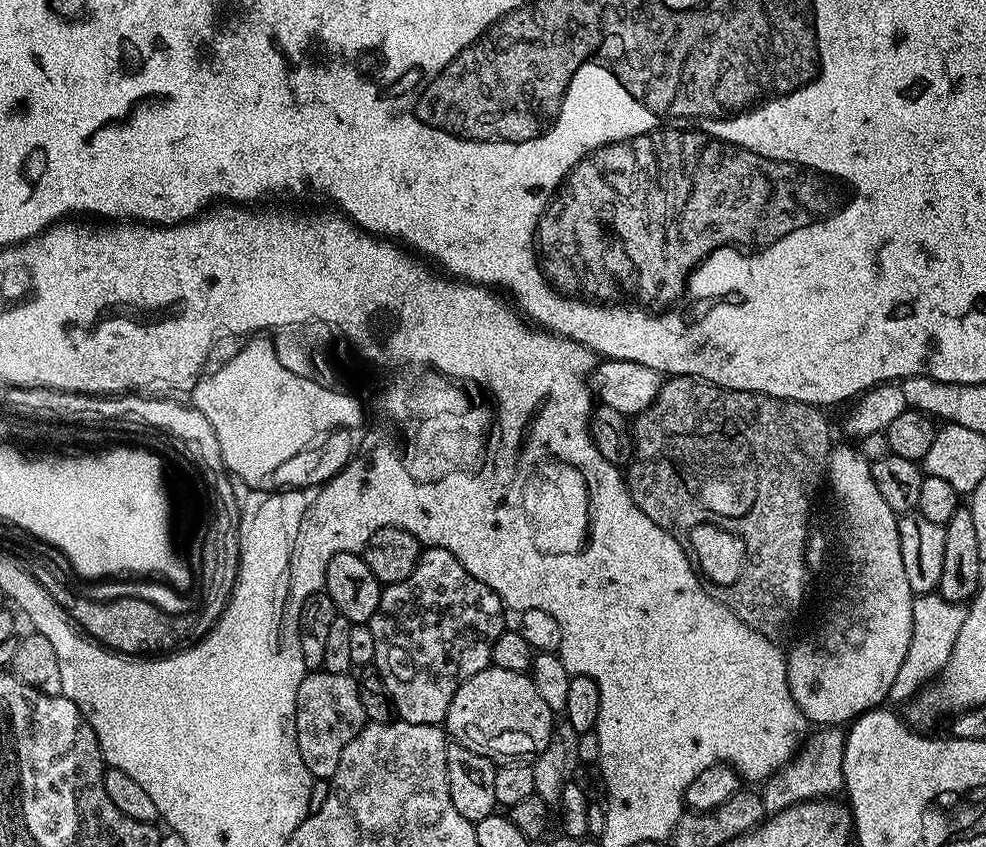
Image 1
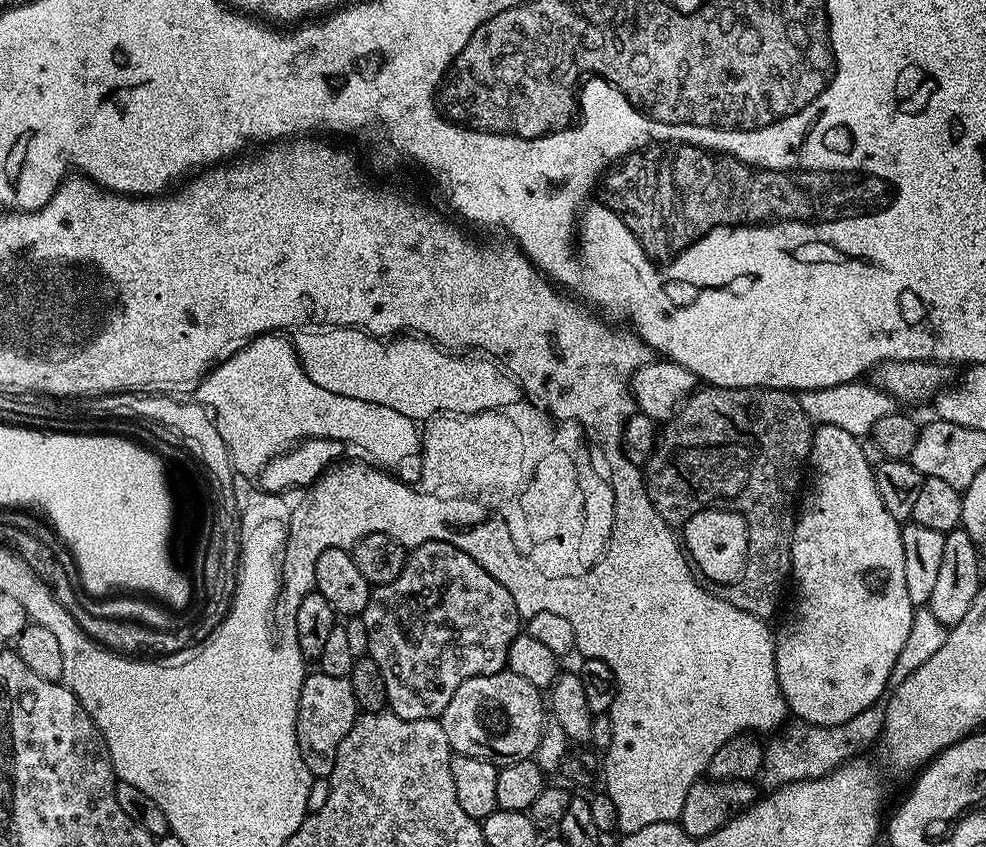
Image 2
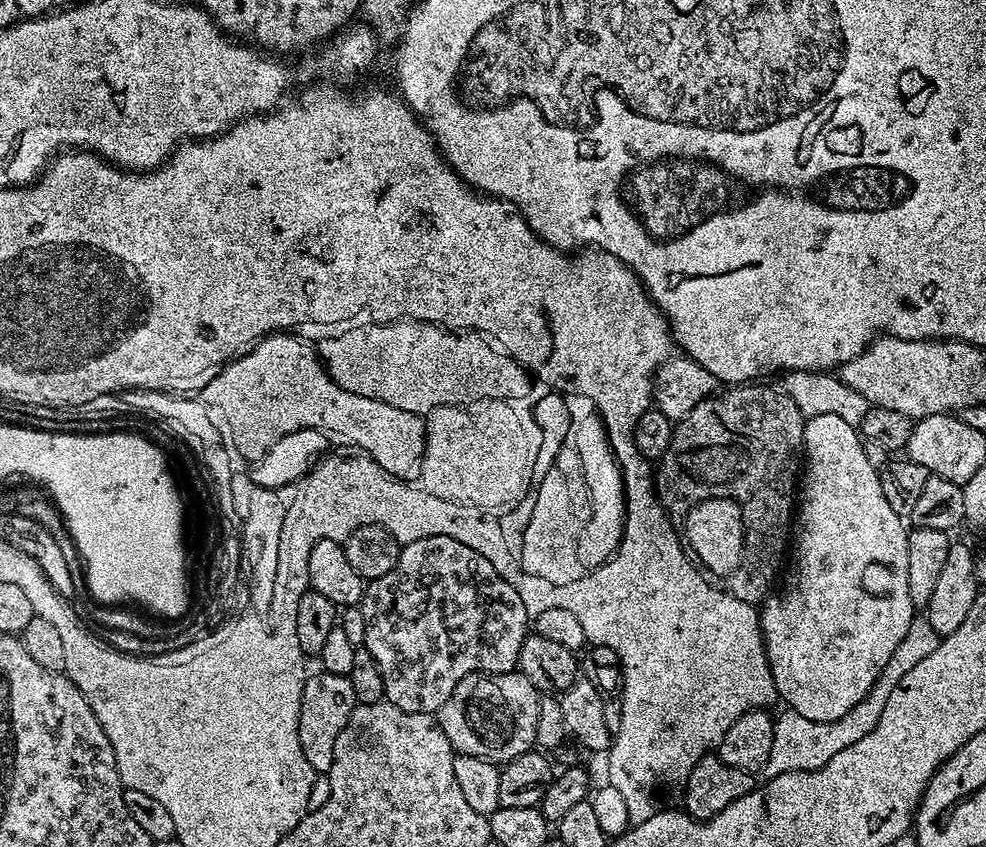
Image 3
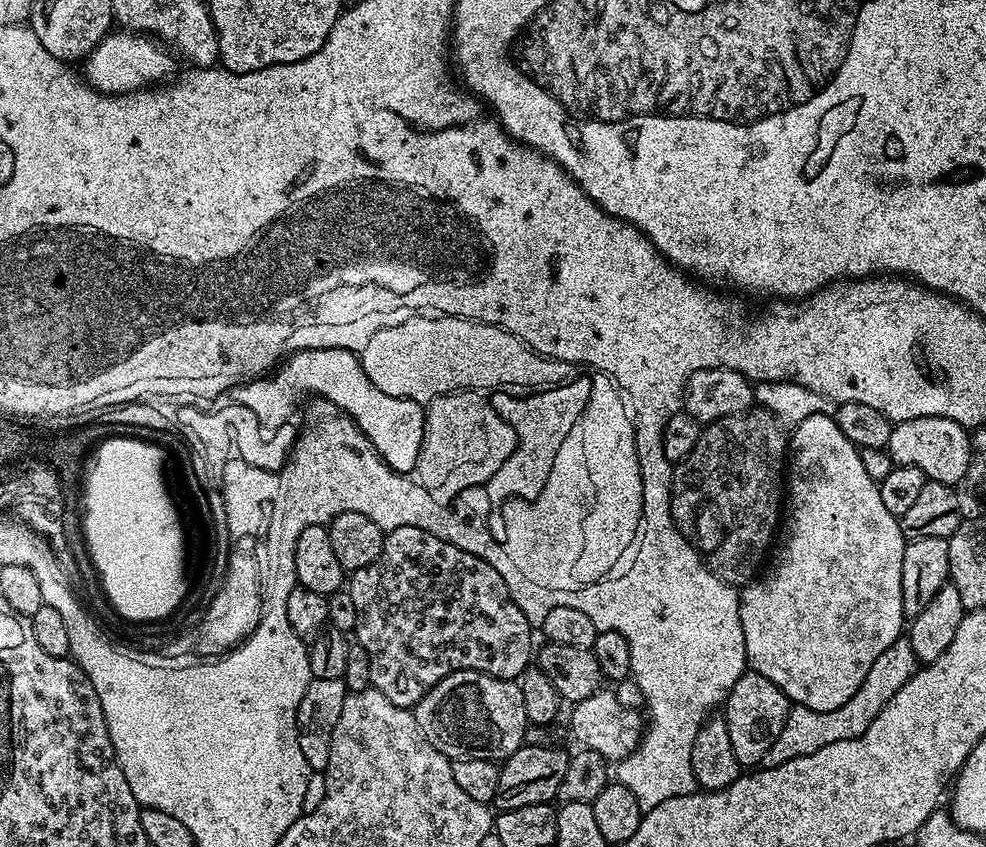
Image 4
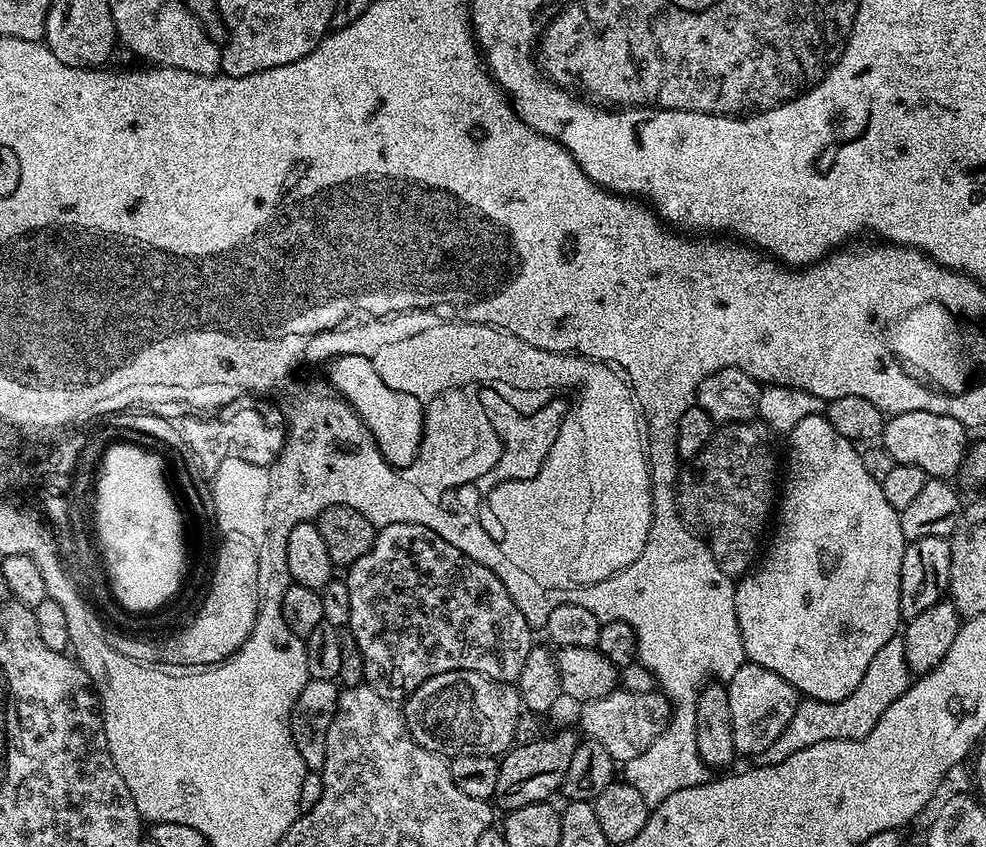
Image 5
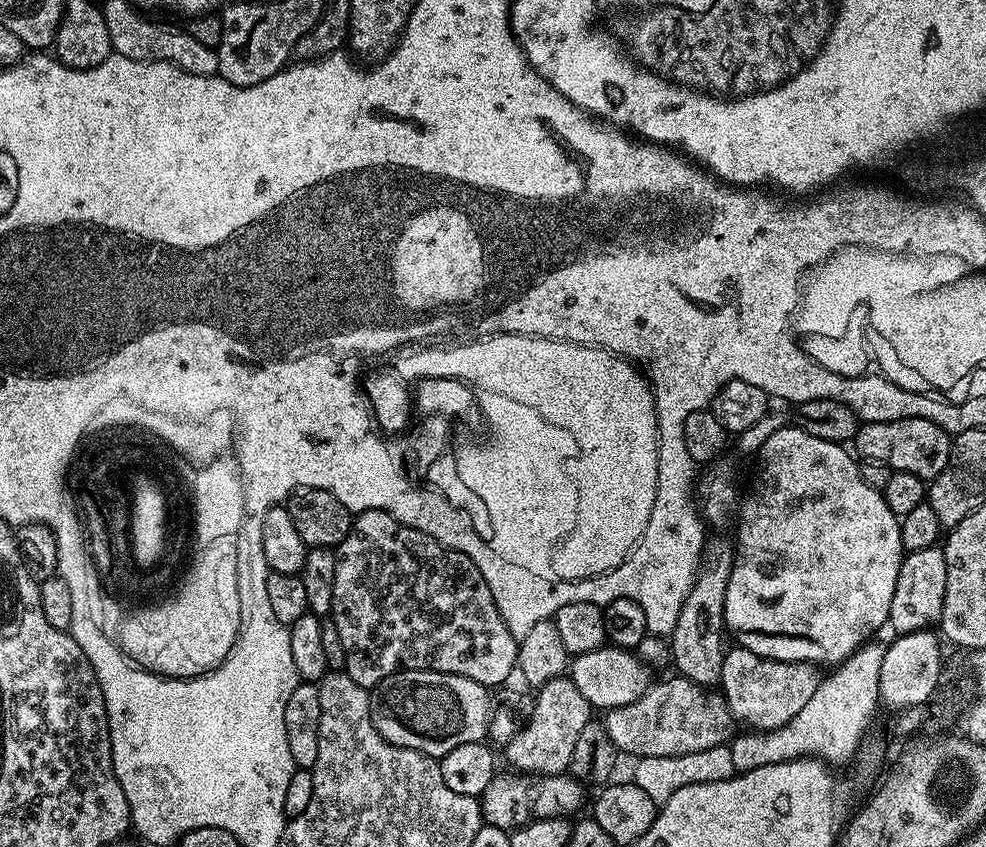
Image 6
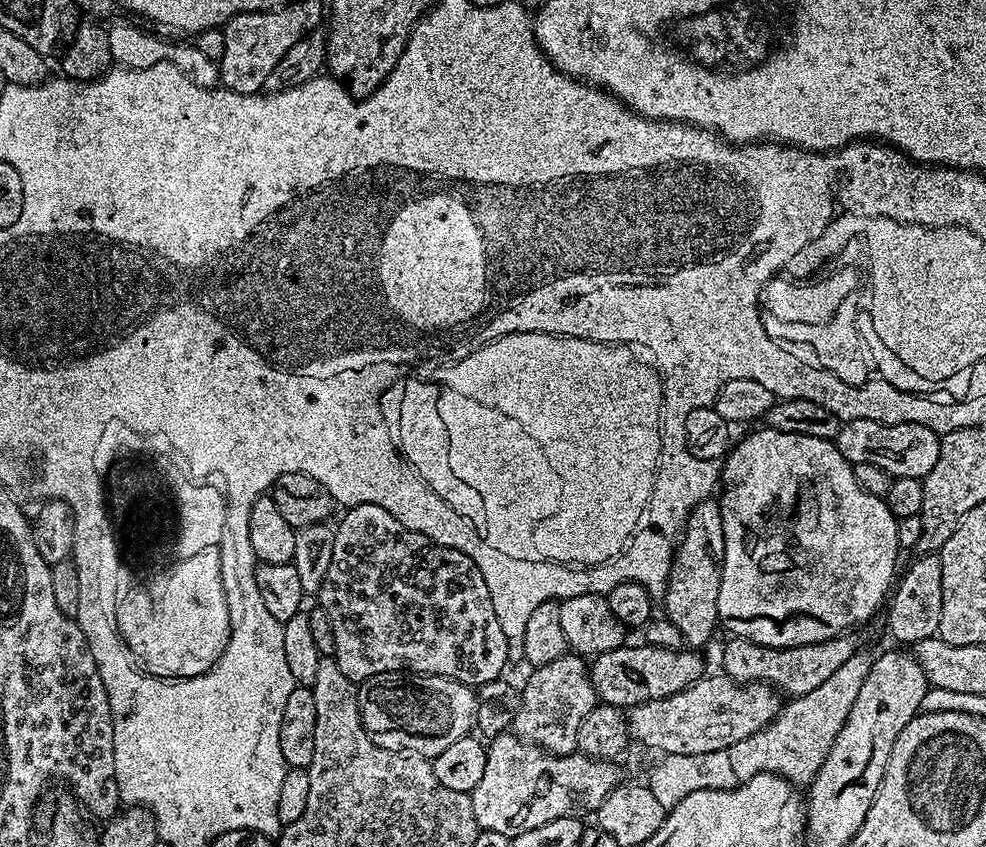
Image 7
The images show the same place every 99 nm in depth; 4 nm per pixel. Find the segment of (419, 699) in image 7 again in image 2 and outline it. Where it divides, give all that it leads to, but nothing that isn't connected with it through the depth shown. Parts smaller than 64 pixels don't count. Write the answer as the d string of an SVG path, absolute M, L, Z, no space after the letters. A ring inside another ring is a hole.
M507 670L489 676L475 676L454 690L454 698L450 698L446 710L438 719L446 730L446 738L453 753L491 760L497 766L514 764L535 757L546 723L546 700L540 696L543 696L541 689L526 682L526 678L518 678L518 674Z

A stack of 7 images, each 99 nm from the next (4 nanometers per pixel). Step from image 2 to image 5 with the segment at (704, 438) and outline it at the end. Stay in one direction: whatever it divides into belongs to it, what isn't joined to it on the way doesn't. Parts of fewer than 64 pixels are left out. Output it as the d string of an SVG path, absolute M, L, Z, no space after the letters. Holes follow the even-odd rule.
M747 423L721 427L711 442L681 471L680 482L676 485L676 504L684 523L708 545L718 570L733 578L743 577L753 567L761 547L760 535L764 532L768 511L769 514L773 511L774 493L778 488L778 464L776 468L771 450L764 445L759 430L752 427L756 426Z

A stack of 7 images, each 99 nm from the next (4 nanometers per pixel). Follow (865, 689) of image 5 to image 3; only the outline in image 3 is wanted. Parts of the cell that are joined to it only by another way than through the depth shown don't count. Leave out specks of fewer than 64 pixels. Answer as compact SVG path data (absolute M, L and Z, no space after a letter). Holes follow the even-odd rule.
M913 615L910 630L906 630L906 638L898 642L898 650L890 654L890 662L882 666L882 674L878 674L866 698L862 698L862 702L858 702L858 706L854 706L850 714L842 714L842 718L834 722L814 722L810 718L802 718L802 714L791 710L784 710L780 717L777 715L774 720L774 742L770 742L770 758L766 758L762 769L763 775L771 778L787 772L818 770L826 766L826 762L830 762L834 754L846 750L846 746L858 742L858 738L866 738L866 734L870 734L870 730L878 726L878 718L882 718L882 710L886 710L886 698L894 694L902 678L910 674L910 670L914 670L914 666L918 666L918 662L922 662L926 654L934 654L939 641L939 637L928 622L927 615Z

